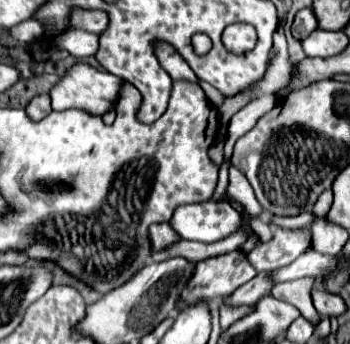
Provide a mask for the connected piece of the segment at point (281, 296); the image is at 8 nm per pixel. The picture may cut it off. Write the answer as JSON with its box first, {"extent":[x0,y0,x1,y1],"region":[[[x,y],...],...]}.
{"extent":[271,277,321,327],"region":[[[301,277],[295,281],[273,285],[271,295],[277,297],[279,301],[285,301],[285,303],[291,303],[293,307],[297,307],[301,311],[301,317],[305,317],[307,321],[311,321],[313,327],[317,327],[321,317],[319,317],[317,309],[313,307],[313,301],[311,301],[311,289],[313,287],[315,287],[313,277]]]}

